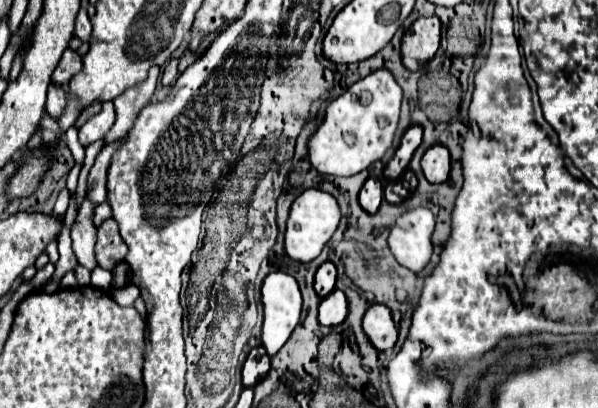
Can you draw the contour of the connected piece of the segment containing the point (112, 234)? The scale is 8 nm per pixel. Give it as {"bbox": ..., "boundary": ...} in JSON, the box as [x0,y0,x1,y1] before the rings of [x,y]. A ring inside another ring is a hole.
{"bbox":[96,218,128,270],"boundary":[[[110,218],[98,226],[98,242],[96,242],[96,262],[100,268],[112,270],[116,262],[120,262],[128,252],[126,242],[118,232],[118,224]]]}

